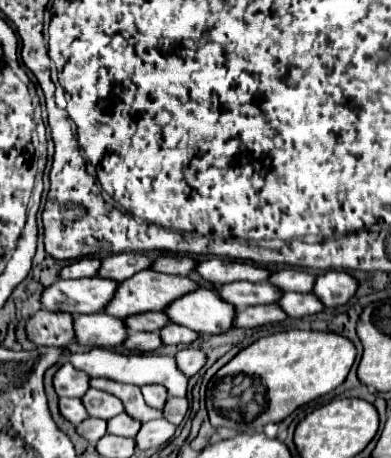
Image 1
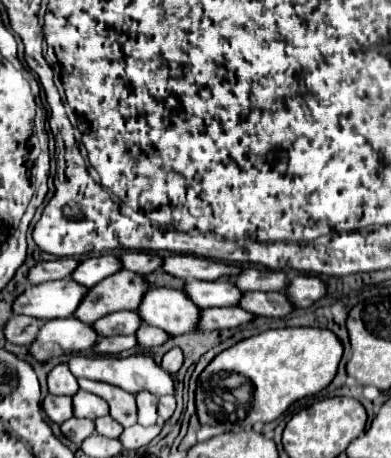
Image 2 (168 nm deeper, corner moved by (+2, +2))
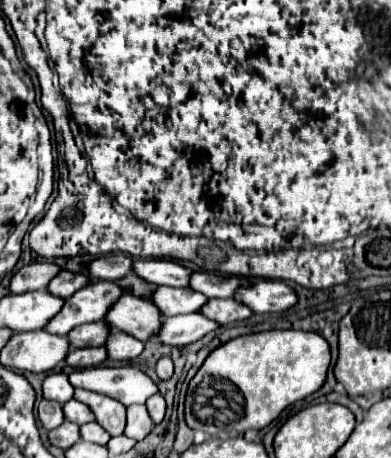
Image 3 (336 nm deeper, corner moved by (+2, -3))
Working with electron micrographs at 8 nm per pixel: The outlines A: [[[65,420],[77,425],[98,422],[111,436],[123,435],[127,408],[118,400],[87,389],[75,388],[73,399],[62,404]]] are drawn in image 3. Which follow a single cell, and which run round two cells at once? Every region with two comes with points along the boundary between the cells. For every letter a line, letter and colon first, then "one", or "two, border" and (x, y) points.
A: two, border (73, 399), (75, 398), (84, 403), (93, 413), (95, 421)

